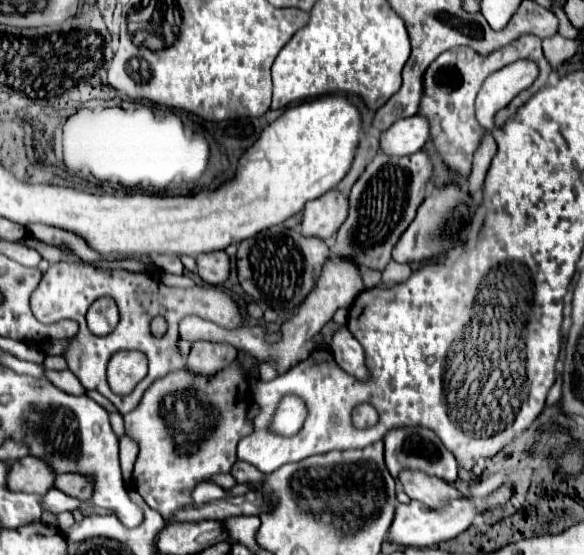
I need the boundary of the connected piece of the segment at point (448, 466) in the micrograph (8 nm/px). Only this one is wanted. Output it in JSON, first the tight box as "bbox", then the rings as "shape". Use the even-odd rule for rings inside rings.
{"bbox":[383,427,459,483],"shape":[[[401,427],[401,429],[389,431],[383,441],[385,441],[385,465],[395,479],[403,469],[417,469],[427,475],[441,477],[447,483],[453,483],[457,479],[457,469],[459,469],[457,461],[433,431],[423,427]]]}

